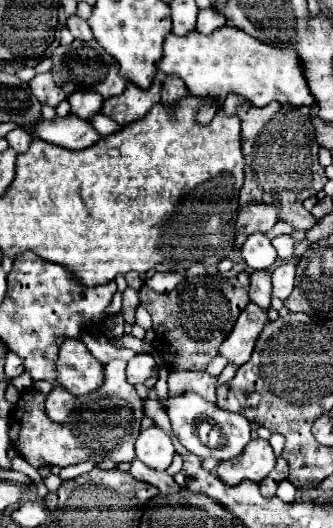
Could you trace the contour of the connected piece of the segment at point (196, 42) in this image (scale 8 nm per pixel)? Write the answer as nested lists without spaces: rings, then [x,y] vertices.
[[[224,25],[210,35],[190,31],[188,35],[178,37],[170,33],[164,39],[164,55],[156,67],[168,77],[180,77],[190,95],[196,97],[224,99],[224,95],[236,91],[250,99],[256,107],[264,107],[270,101],[314,105],[314,97],[308,91],[296,53],[290,49],[270,47],[234,25]]]

